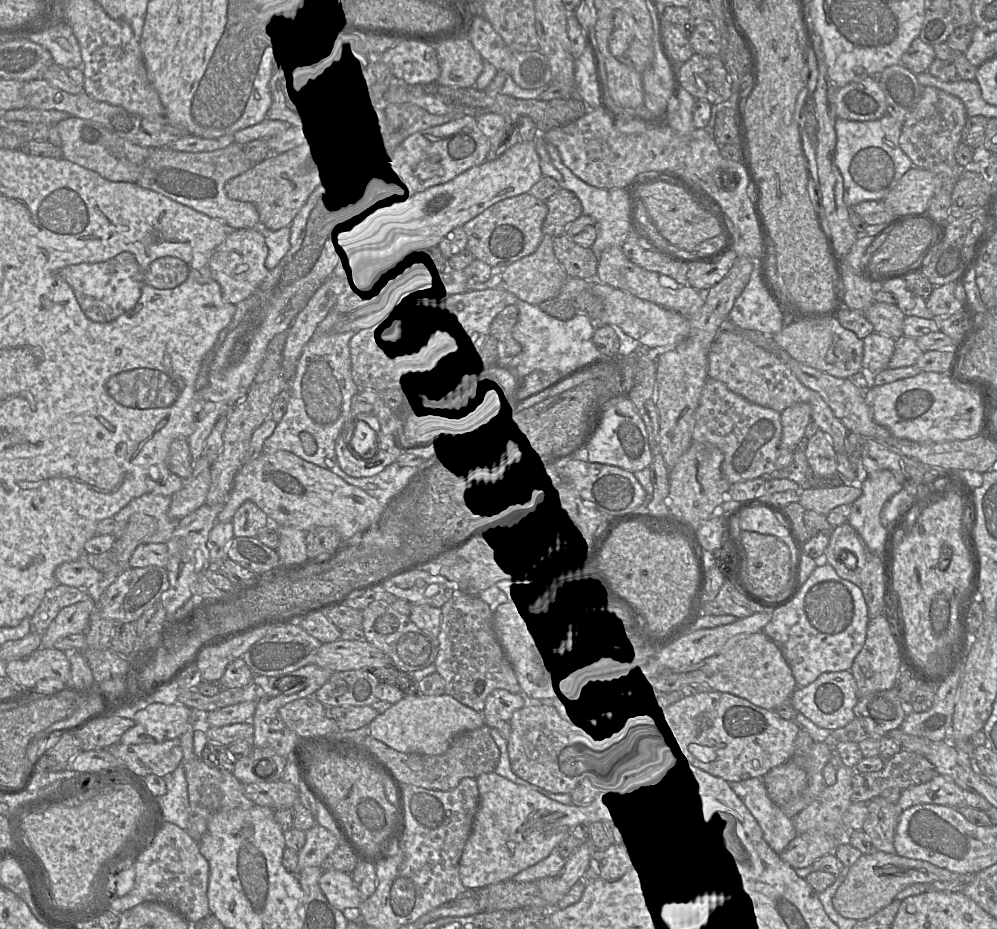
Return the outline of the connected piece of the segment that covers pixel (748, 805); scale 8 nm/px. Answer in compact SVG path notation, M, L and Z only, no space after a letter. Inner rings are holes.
M762 778L725 781L724 784L741 811L748 812L754 818L764 840L774 852L780 854L798 835L792 818L768 796Z

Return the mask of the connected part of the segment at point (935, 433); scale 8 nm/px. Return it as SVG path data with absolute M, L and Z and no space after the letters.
M922 371L914 377L866 389L864 398L878 424L896 437L915 442L970 439L978 435L981 425L979 393L967 386L956 386L946 373Z

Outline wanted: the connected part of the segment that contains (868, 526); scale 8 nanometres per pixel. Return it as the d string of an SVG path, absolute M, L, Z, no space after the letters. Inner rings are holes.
M890 470L870 473L862 484L862 494L851 504L848 523L864 541L867 548L879 556L881 567L884 563L887 542L893 531L891 523L886 528L881 512L888 500L903 489Z

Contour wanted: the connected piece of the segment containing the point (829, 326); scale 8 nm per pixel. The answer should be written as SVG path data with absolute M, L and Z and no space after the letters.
M784 314L783 329L773 336L775 342L797 361L838 378L850 378L863 369L864 342L844 328L837 317L792 322Z

